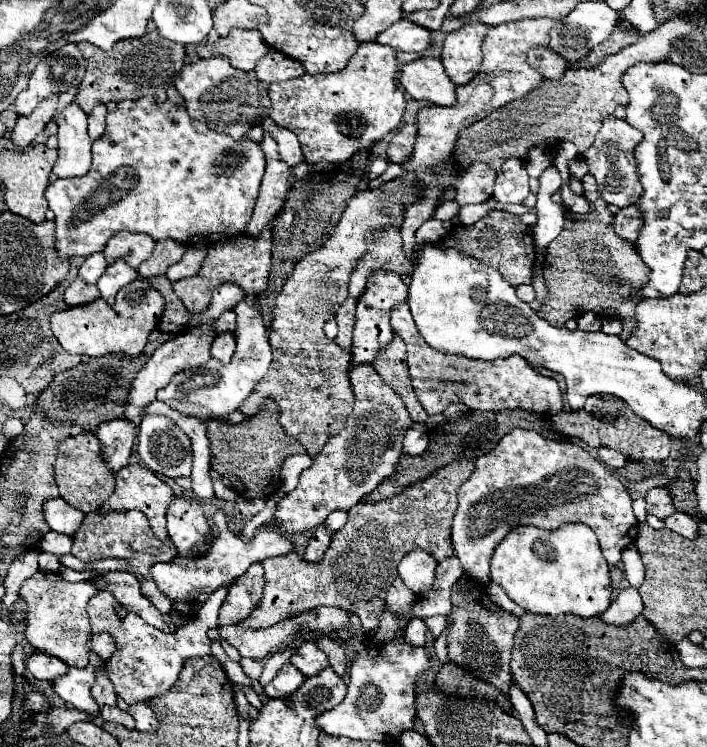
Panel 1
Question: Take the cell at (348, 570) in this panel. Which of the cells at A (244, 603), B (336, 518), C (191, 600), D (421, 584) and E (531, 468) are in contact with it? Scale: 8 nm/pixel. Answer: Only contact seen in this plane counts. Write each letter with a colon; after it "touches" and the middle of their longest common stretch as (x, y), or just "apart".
A: touches (261, 594)
B: touches (344, 523)
C: touches (277, 556)
D: touches (412, 551)
E: touches (456, 507)

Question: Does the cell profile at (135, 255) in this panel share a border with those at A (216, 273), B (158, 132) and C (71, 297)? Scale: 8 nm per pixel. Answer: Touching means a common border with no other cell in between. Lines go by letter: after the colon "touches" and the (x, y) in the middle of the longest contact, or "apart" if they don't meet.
A: apart
B: touches (127, 231)
C: apart

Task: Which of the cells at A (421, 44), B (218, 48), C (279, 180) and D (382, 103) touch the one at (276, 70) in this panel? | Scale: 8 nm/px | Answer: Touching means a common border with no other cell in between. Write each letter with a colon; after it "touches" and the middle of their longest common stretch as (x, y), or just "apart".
A: apart
B: touches (262, 57)
C: apart
D: touches (287, 80)

